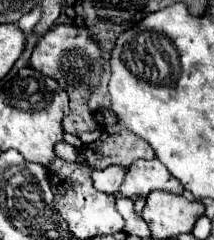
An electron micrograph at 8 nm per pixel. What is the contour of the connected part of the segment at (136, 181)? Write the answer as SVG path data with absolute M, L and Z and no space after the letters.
M157 158L133 162L125 174L123 184L119 186L121 196L145 198L153 190L183 194L183 186L177 182L177 178L171 176L171 172Z

